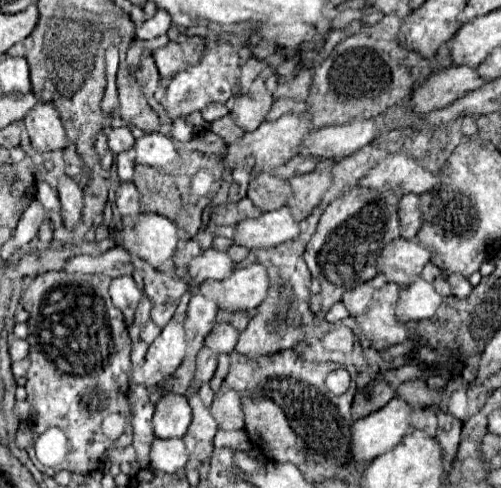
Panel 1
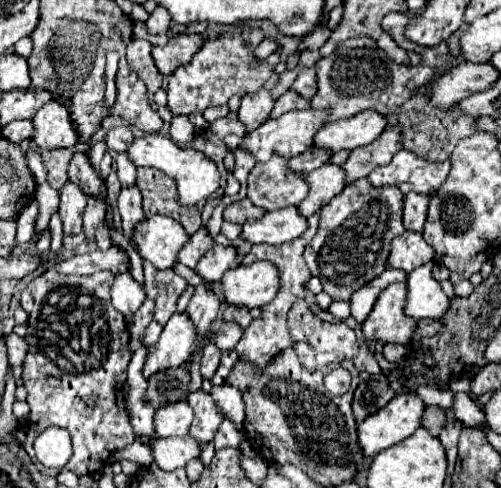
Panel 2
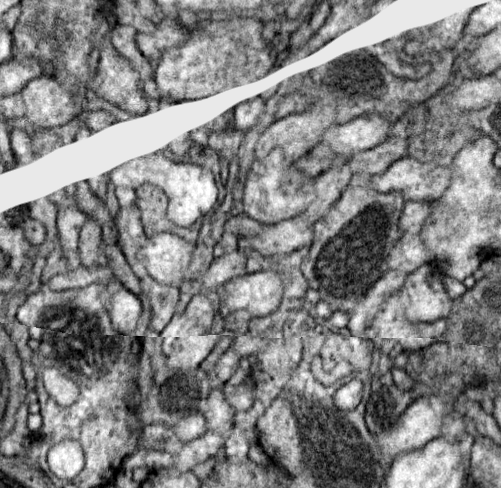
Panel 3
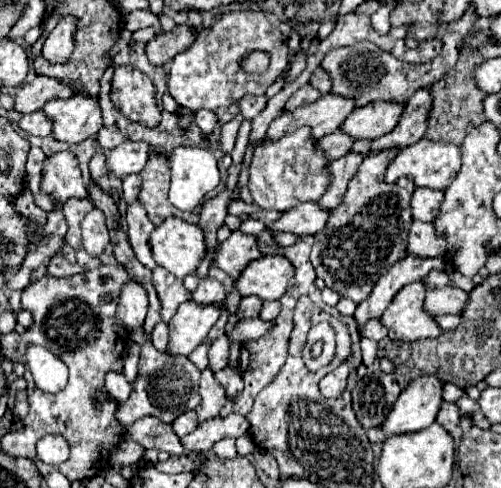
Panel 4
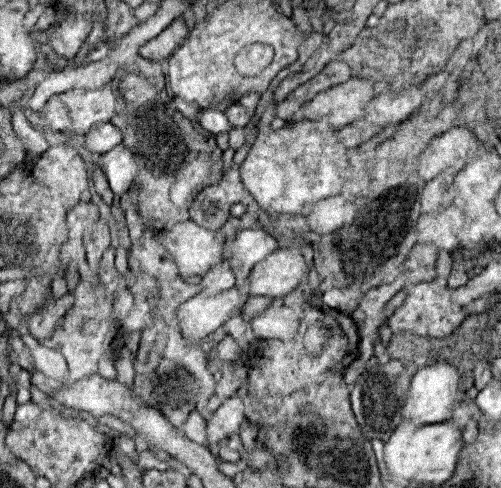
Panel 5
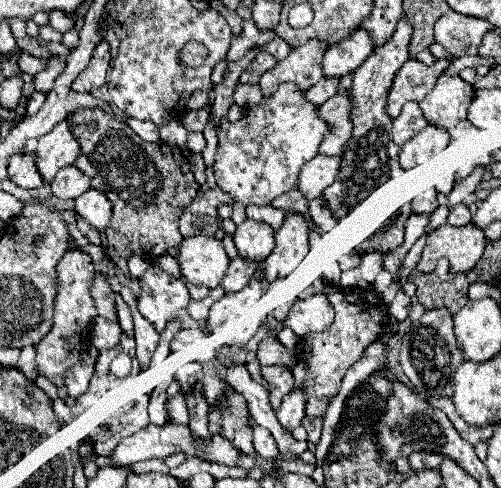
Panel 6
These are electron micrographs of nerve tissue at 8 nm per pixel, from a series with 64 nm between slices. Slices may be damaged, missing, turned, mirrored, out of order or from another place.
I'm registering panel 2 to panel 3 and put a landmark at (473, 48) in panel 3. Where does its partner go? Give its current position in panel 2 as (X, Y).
(475, 30)

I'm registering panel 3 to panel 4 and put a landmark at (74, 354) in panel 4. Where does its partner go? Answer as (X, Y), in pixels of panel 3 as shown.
(87, 366)

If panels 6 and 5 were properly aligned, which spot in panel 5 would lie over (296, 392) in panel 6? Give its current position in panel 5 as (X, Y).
(244, 392)

